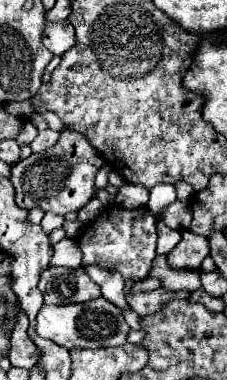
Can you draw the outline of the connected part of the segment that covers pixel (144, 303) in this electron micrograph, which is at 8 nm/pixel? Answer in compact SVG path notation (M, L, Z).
M158 287L156 291L146 291L146 293L128 291L128 295L126 295L128 305L142 317L154 315L156 311L160 311L166 303L170 303L174 299L188 299L188 297L190 297L188 291L166 291L162 287Z

